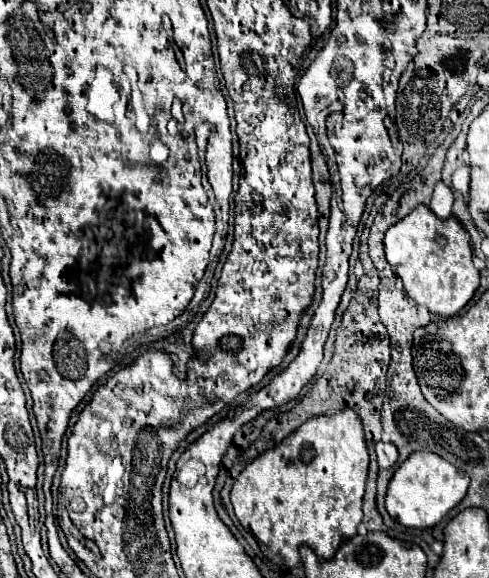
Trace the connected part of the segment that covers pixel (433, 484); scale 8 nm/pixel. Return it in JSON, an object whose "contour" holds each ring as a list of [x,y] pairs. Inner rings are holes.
{"contour":[[[414,452],[394,472],[386,490],[386,510],[392,520],[406,528],[436,526],[468,492],[468,474],[434,452]]]}

